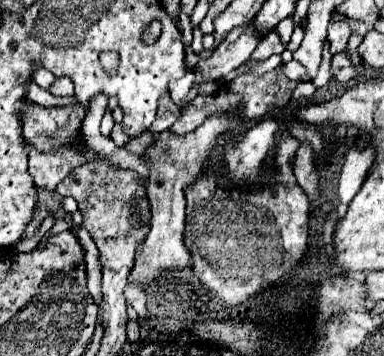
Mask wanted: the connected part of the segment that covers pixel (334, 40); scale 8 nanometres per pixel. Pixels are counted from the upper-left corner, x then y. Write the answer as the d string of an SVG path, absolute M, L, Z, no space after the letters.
M332 21L328 25L327 39L330 41L330 53L336 55L336 53L342 53L338 49L332 49L332 47L344 47L348 43L348 37L350 37L350 27L348 23L342 23L342 21Z

